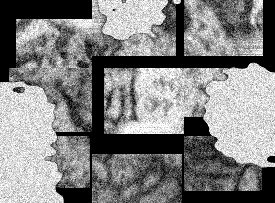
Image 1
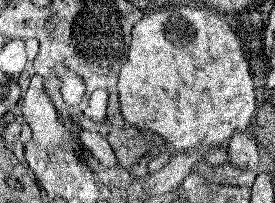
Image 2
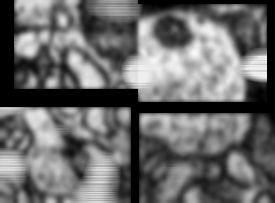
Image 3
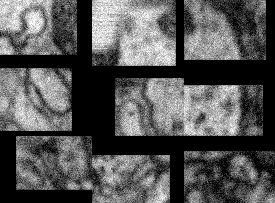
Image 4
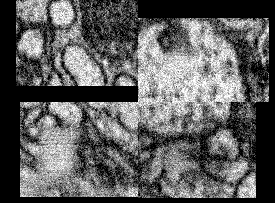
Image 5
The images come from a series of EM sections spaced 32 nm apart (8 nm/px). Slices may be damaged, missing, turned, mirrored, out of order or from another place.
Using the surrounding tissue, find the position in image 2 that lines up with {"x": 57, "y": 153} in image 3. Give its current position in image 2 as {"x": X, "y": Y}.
{"x": 59, "y": 147}

